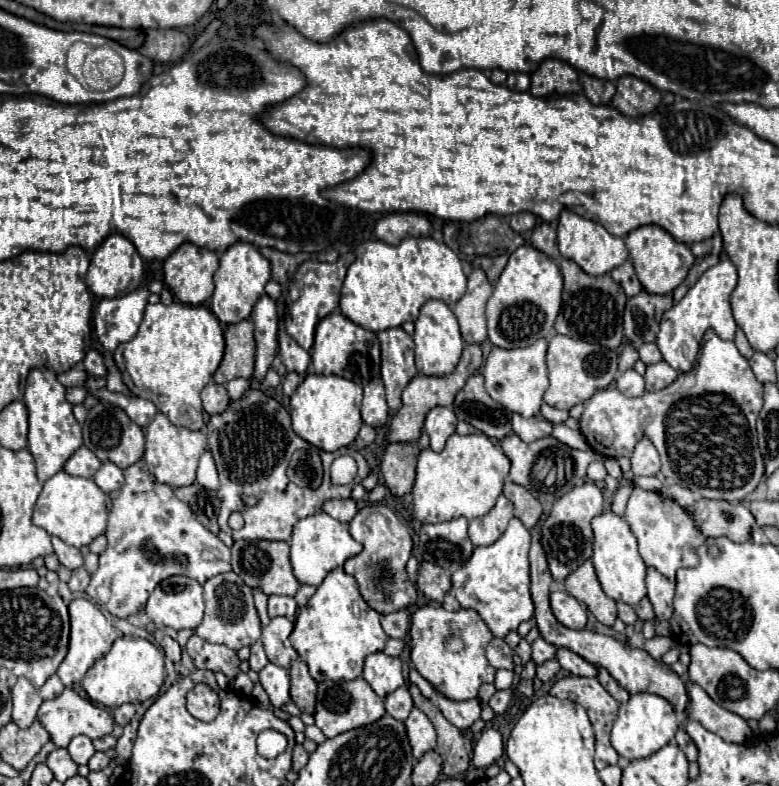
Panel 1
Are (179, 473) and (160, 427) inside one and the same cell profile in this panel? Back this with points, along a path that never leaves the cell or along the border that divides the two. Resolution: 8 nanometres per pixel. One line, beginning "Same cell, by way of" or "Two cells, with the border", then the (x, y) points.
Same cell, by way of (170, 450)

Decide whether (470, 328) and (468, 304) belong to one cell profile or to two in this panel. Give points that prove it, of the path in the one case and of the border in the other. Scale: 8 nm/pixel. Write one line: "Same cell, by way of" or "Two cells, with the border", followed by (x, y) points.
Same cell, by way of (464, 316)

